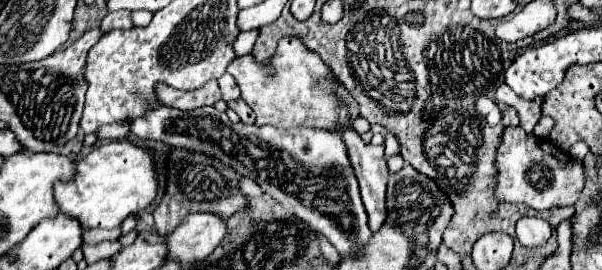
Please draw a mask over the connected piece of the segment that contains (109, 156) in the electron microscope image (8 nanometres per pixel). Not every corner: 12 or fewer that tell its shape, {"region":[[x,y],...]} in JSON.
{"region":[[104,143],[58,183],[60,213],[114,229],[156,201],[156,153]]}

